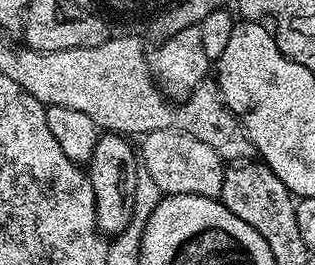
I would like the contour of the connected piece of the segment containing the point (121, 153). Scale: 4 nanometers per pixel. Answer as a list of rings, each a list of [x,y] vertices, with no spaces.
[[[103,132],[96,143],[96,151],[92,151],[92,159],[88,163],[88,176],[92,183],[92,195],[96,207],[96,223],[102,235],[113,235],[124,231],[134,214],[136,199],[136,183],[140,179],[140,157],[129,145],[127,138],[120,133]]]

